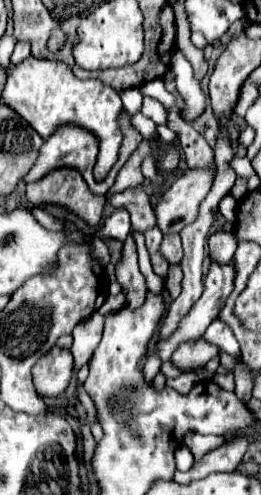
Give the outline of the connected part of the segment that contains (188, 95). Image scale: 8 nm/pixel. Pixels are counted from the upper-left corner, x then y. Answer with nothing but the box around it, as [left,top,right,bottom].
[171,49,207,123]

